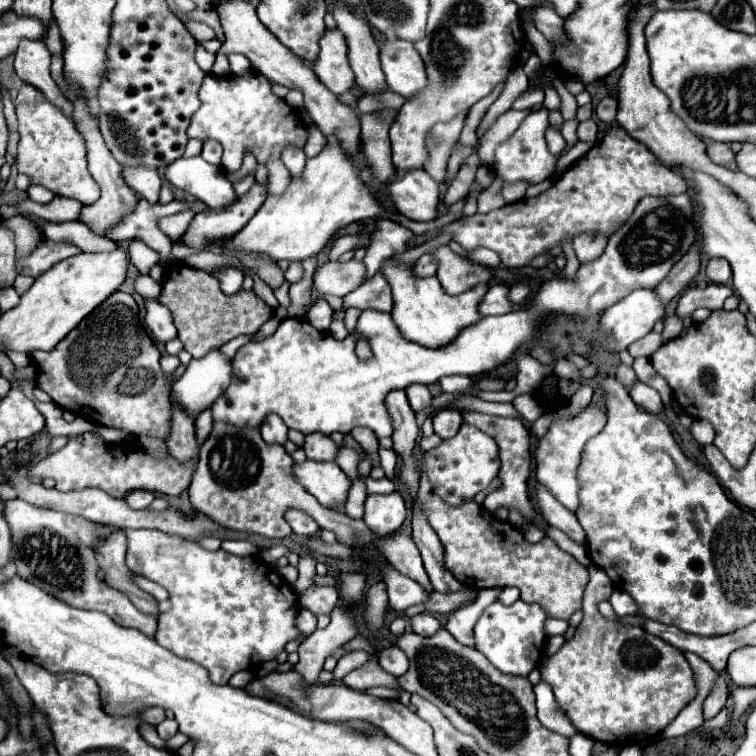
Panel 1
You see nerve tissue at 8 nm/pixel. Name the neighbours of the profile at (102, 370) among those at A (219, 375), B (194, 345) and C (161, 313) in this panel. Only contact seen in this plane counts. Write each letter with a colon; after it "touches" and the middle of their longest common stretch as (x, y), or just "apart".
A: touches (170, 393)
B: apart
C: touches (149, 334)

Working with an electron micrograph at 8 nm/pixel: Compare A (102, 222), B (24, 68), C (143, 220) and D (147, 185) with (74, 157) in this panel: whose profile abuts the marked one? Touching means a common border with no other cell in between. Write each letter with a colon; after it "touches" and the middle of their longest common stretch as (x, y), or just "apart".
A: touches (87, 165)
B: touches (49, 101)
C: apart
D: apart

